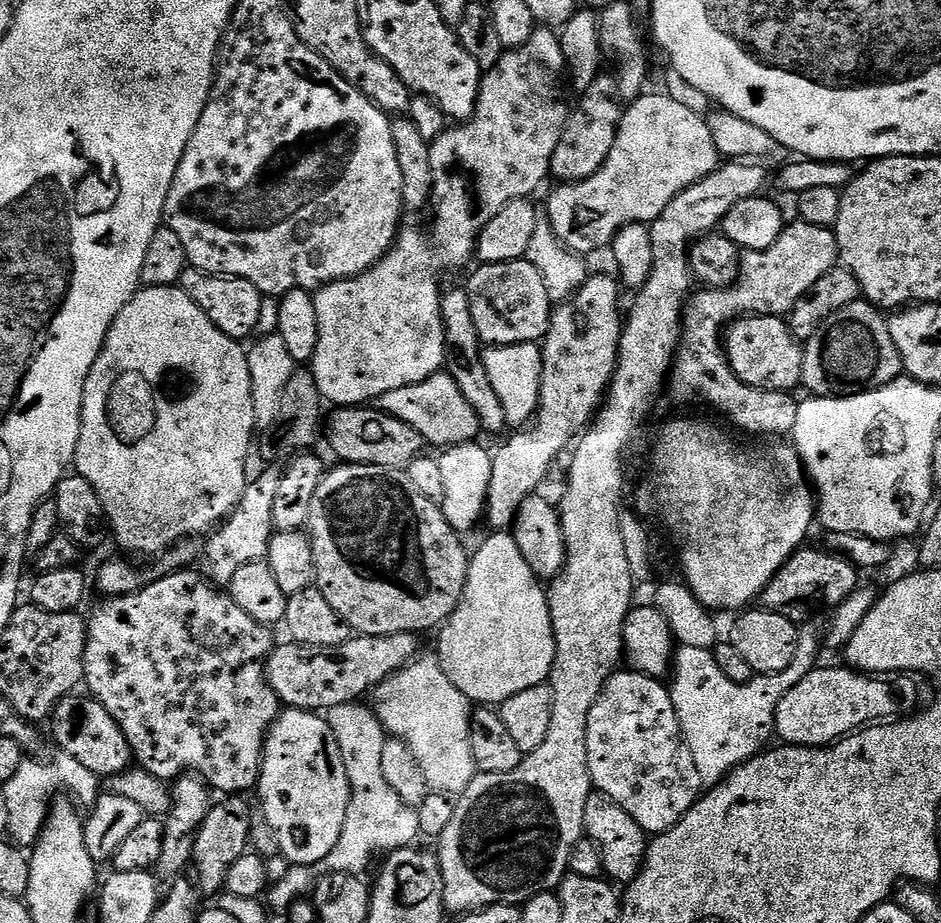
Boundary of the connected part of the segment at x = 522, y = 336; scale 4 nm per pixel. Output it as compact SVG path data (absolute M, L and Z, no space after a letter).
M525 259L497 264L480 264L477 269L477 272L466 281L466 287L470 298L470 314L474 317L474 330L478 330L481 341L488 346L535 344L543 341L552 321L554 302L550 294L546 294L542 274L538 274L538 270L534 270L534 266L530 266L530 262Z

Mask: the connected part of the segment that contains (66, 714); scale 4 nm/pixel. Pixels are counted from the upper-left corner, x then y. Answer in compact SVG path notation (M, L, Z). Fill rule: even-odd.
M73 694L62 698L56 703L56 707L51 709L52 736L56 739L57 744L55 747L59 749L59 751L70 754L71 758L82 763L88 770L101 778L117 776L119 772L125 772L128 768L133 767L134 757L132 747L126 742L126 738L122 734L118 722L114 722L114 718L110 718L110 714L106 710L106 706L99 704L91 695L80 695L81 694Z

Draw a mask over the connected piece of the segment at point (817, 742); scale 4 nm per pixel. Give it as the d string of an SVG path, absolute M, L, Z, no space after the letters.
M851 666L844 668L813 668L782 702L778 702L776 711L776 726L774 729L777 737L781 736L783 743L798 748L827 748L843 740L845 736L867 728L877 722L888 722L893 718L904 718L917 711L916 703L920 700L920 692L911 675L908 674L869 674L859 671Z

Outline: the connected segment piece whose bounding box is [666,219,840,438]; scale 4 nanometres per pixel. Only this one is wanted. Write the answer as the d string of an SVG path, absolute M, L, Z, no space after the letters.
M802 219L795 223L789 223L778 242L766 251L744 252L734 284L728 288L704 288L689 295L684 306L680 347L666 384L666 392L672 395L674 403L709 404L734 427L753 432L756 438L784 438L792 433L798 422L797 397L786 392L763 392L743 384L730 366L722 337L726 326L737 317L787 317L806 290L810 290L822 274L837 267L840 251L835 231L810 226Z

